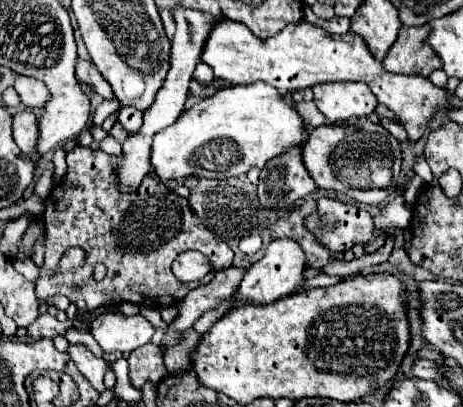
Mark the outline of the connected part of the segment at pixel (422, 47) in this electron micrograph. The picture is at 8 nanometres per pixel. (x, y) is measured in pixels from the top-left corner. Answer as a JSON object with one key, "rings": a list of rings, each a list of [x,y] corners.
{"rings":[[[402,27],[396,43],[390,47],[386,59],[382,61],[384,69],[390,73],[420,75],[428,77],[432,71],[442,69],[442,61],[426,43],[432,27]]]}

